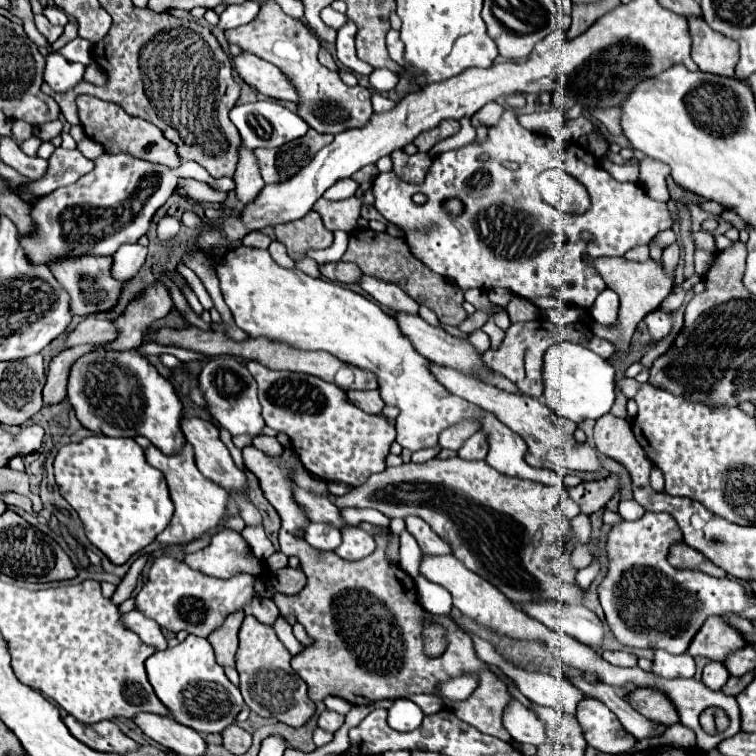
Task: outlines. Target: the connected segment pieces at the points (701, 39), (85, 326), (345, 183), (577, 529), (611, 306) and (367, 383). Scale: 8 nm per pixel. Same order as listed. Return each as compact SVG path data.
M687 17L693 37L693 61L705 73L735 77L735 65L739 61L739 45L735 41L715 33L703 17Z
M87 315L77 327L65 337L65 347L75 347L83 343L107 343L117 337L111 321L101 321L95 315Z
M345 177L343 181L337 181L335 185L331 185L331 189L327 189L325 193L323 193L323 197L325 199L347 199L347 197L351 197L351 195L355 195L355 191L357 191L357 181L353 181L351 177Z
M579 513L577 517L573 517L571 525L573 525L573 533L577 535L579 543L589 541L589 537L591 537L591 519L585 513Z
M607 287L603 293L599 293L589 313L601 325L613 325L617 321L617 309L619 309L619 297L613 289Z
M349 367L355 375L355 381L351 383L349 389L377 389L377 379L373 373L369 371L363 371L359 367Z

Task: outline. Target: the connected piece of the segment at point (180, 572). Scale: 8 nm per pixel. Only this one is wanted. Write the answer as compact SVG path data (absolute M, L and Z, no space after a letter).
M159 557L151 565L149 581L135 595L135 609L173 633L185 629L187 633L209 637L213 629L223 625L227 615L241 611L255 599L255 581L263 575L265 573L235 573L229 579L219 579L201 571L193 571L191 567L187 567L181 561L175 561L173 557Z

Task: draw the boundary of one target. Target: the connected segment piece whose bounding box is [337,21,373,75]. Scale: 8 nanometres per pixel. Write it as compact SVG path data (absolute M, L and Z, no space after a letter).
M347 21L347 25L343 25L337 31L337 59L343 63L345 69L359 73L359 75L369 75L373 67L361 61L355 53L355 31L357 27L353 21Z

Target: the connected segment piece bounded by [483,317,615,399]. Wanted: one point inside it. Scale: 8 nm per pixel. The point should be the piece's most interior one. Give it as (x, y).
(519, 357)

